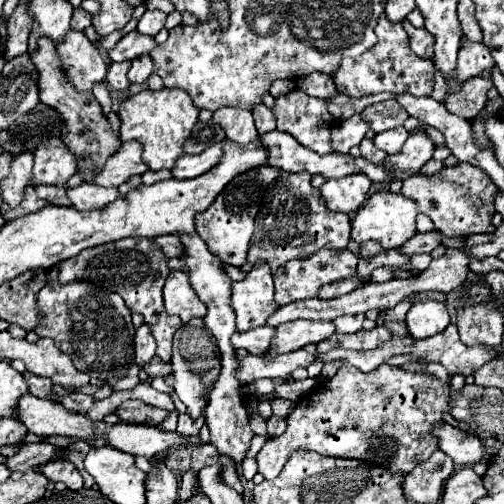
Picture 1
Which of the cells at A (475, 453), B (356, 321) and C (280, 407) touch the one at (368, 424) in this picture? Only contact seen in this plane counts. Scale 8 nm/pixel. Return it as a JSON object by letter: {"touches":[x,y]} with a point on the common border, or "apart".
{"A":{"touches":[434,435]},"B":"apart","C":{"touches":[290,411]}}

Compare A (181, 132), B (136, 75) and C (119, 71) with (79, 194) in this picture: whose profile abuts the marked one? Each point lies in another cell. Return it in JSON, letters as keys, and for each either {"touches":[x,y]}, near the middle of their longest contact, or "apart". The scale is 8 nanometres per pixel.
{"A":"apart","B":"apart","C":"apart"}

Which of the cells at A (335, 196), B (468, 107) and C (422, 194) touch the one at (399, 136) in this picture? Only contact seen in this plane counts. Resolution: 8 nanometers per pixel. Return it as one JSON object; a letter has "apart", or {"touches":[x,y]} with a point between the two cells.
{"A":"apart","B":"apart","C":"apart"}

